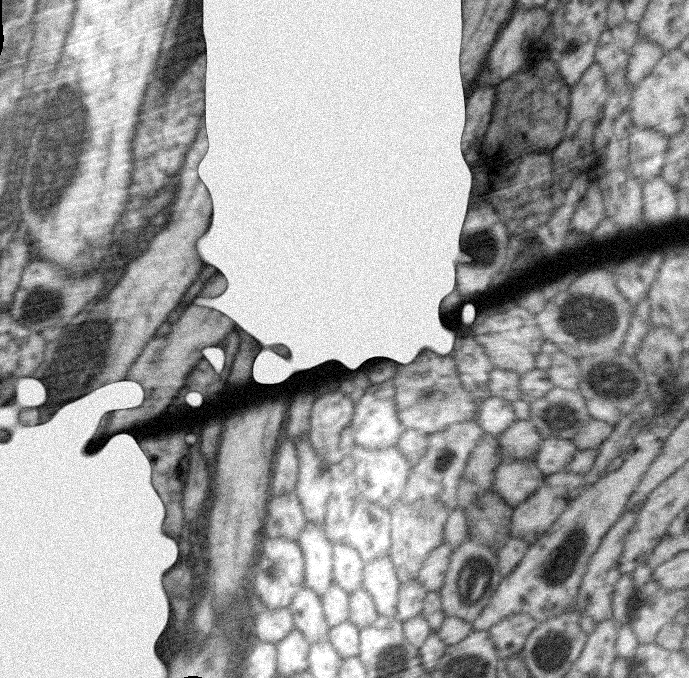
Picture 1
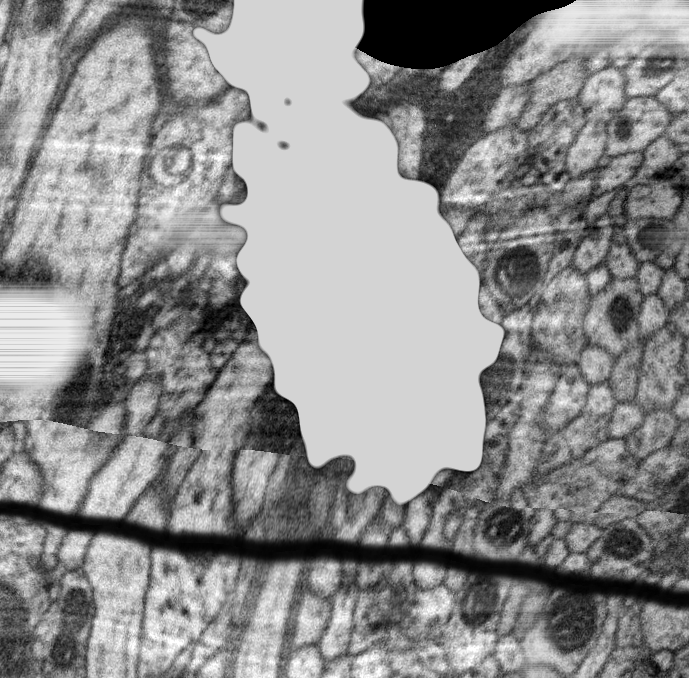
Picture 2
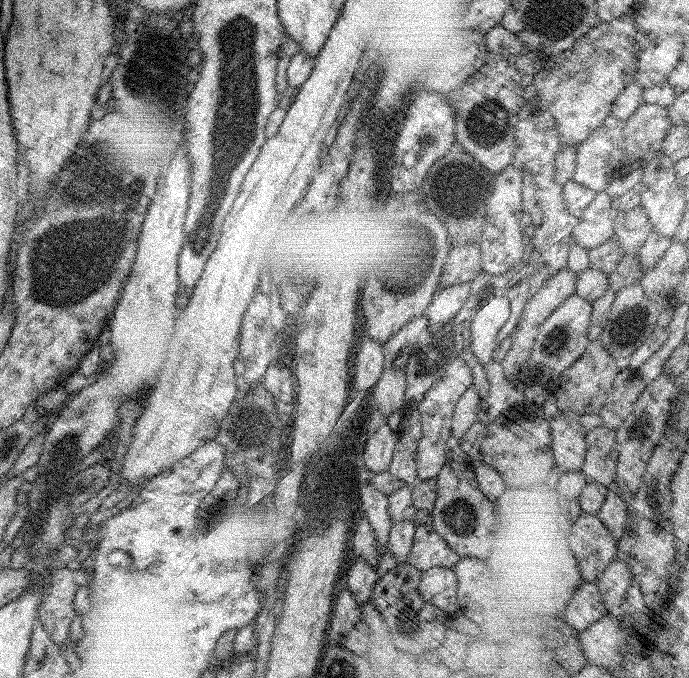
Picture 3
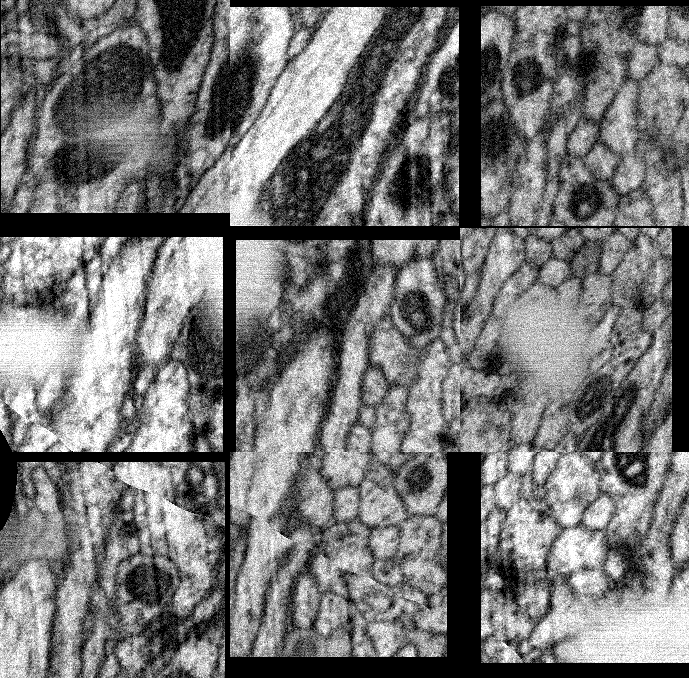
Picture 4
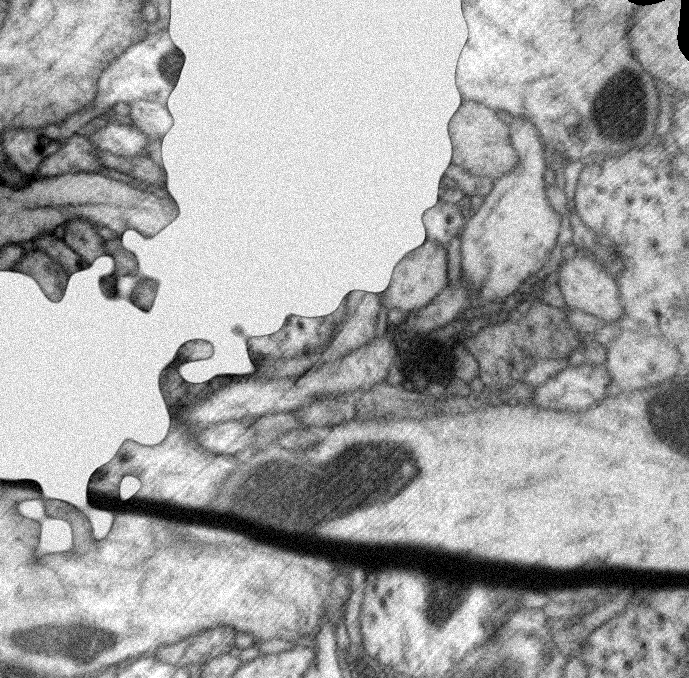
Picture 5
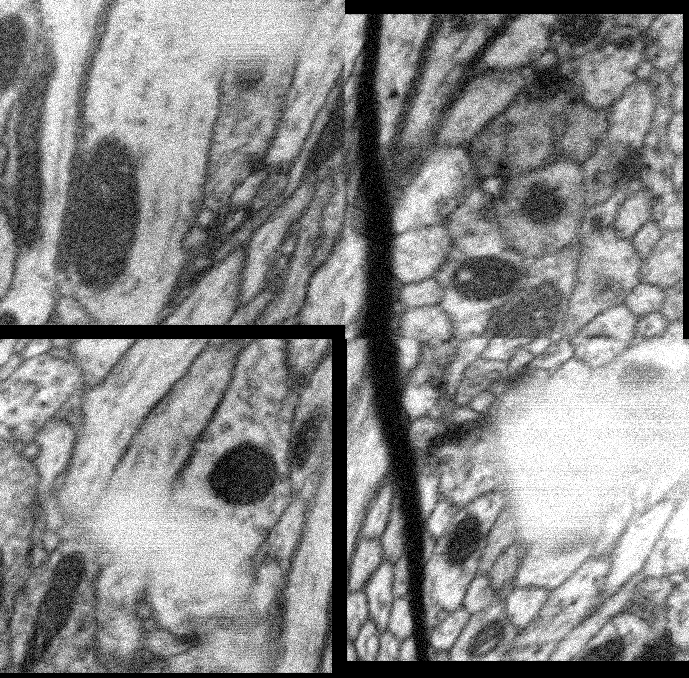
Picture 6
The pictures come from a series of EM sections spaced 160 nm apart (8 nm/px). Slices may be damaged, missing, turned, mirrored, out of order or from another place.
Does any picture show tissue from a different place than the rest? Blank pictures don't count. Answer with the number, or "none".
5

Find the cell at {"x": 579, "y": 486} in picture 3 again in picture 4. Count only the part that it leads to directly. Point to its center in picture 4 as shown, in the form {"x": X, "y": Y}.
{"x": 548, "y": 455}

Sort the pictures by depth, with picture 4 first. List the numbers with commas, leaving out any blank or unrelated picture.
4, 3, 1, 6, 2

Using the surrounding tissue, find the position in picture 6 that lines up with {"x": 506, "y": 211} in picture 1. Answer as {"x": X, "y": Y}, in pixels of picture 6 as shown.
{"x": 519, "y": 241}

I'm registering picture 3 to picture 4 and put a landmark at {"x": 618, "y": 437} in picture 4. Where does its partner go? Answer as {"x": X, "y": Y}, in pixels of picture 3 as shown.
{"x": 669, "y": 475}

